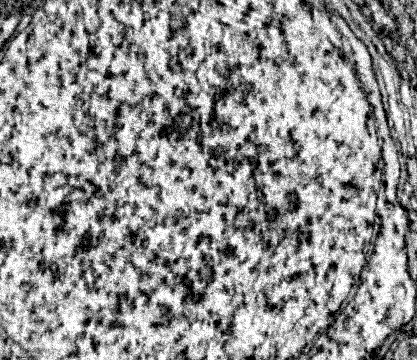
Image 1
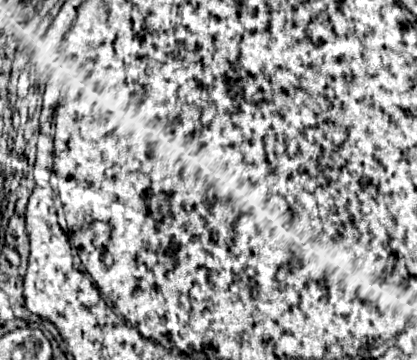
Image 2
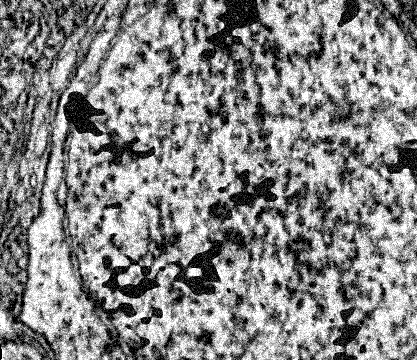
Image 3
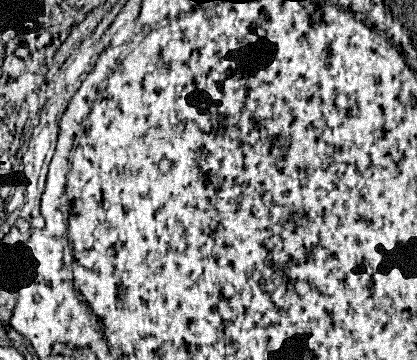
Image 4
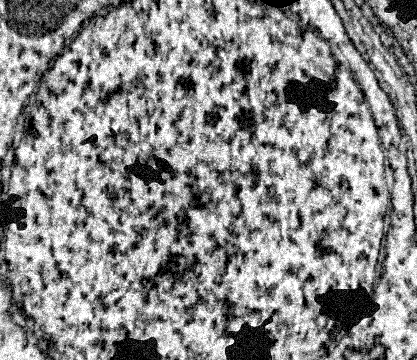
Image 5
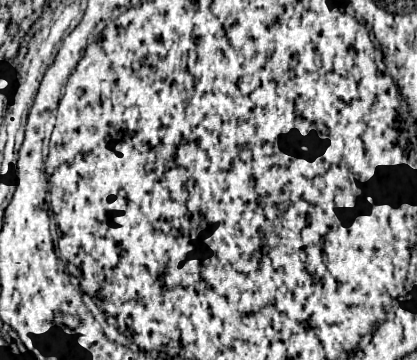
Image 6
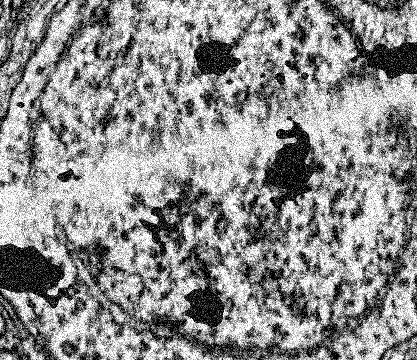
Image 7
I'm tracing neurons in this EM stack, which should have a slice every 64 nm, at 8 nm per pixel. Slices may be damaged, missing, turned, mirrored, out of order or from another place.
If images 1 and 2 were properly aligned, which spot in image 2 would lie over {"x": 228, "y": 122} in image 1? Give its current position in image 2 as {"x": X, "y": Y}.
{"x": 190, "y": 94}

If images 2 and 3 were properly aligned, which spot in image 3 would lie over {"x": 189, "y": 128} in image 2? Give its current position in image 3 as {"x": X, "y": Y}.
{"x": 212, "y": 166}

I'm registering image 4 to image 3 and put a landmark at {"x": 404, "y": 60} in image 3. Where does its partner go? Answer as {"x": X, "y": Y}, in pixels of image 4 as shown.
{"x": 410, "y": 90}

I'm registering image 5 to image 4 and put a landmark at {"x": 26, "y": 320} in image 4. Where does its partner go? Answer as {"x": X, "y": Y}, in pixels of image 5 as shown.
{"x": 415, "y": 337}

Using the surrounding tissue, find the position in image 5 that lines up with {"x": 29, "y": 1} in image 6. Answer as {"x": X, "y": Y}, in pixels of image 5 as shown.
{"x": 407, "y": 31}

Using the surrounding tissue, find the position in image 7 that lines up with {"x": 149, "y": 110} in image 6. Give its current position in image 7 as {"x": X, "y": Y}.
{"x": 135, "y": 93}

